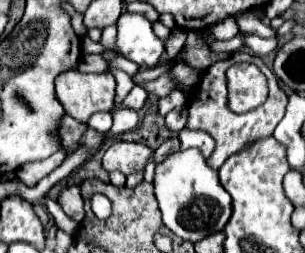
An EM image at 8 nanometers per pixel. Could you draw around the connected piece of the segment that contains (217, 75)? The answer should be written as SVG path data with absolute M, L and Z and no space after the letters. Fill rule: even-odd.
M238 54L238 56L232 56L230 60L218 62L216 68L208 68L204 72L204 80L208 82L208 94L204 98L200 88L198 88L198 94L194 94L194 100L188 106L186 128L190 128L190 130L204 130L204 132L208 132L216 140L216 148L214 148L212 156L208 158L208 166L214 168L214 170L220 170L220 166L226 162L226 158L232 156L234 152L246 148L248 144L252 144L258 138L272 136L274 128L278 126L278 122L284 116L284 110L286 110L286 104L288 104L288 96L280 88L280 82L274 76L274 72L255 54ZM238 63L253 63L258 66L262 74L268 78L268 88L270 88L270 94L268 94L268 100L264 102L264 106L258 106L258 108L252 110L252 114L244 114L244 116L238 116L234 112L230 112L228 106L226 106L226 70L232 64Z

